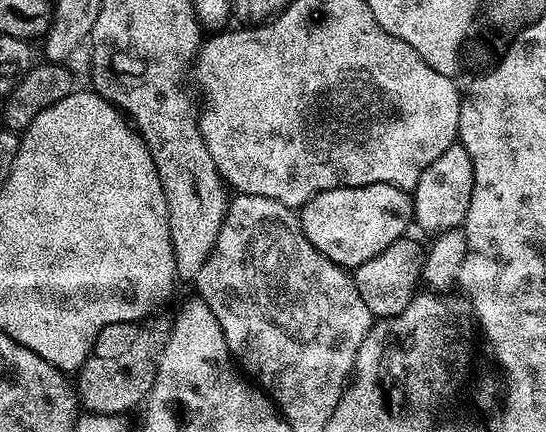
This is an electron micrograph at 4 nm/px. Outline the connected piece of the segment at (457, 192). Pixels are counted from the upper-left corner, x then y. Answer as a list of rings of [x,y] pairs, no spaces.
[[[455,144],[435,160],[419,176],[419,184],[411,192],[413,200],[413,222],[421,230],[426,230],[429,236],[436,236],[464,227],[467,208],[471,204],[473,191],[473,165],[467,148]]]

